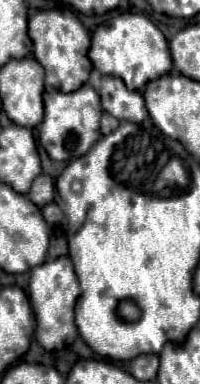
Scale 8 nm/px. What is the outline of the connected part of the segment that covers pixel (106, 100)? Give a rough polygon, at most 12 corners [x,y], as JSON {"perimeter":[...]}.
{"perimeter":[[103,76],[101,108],[119,120],[147,118],[143,94]]}

